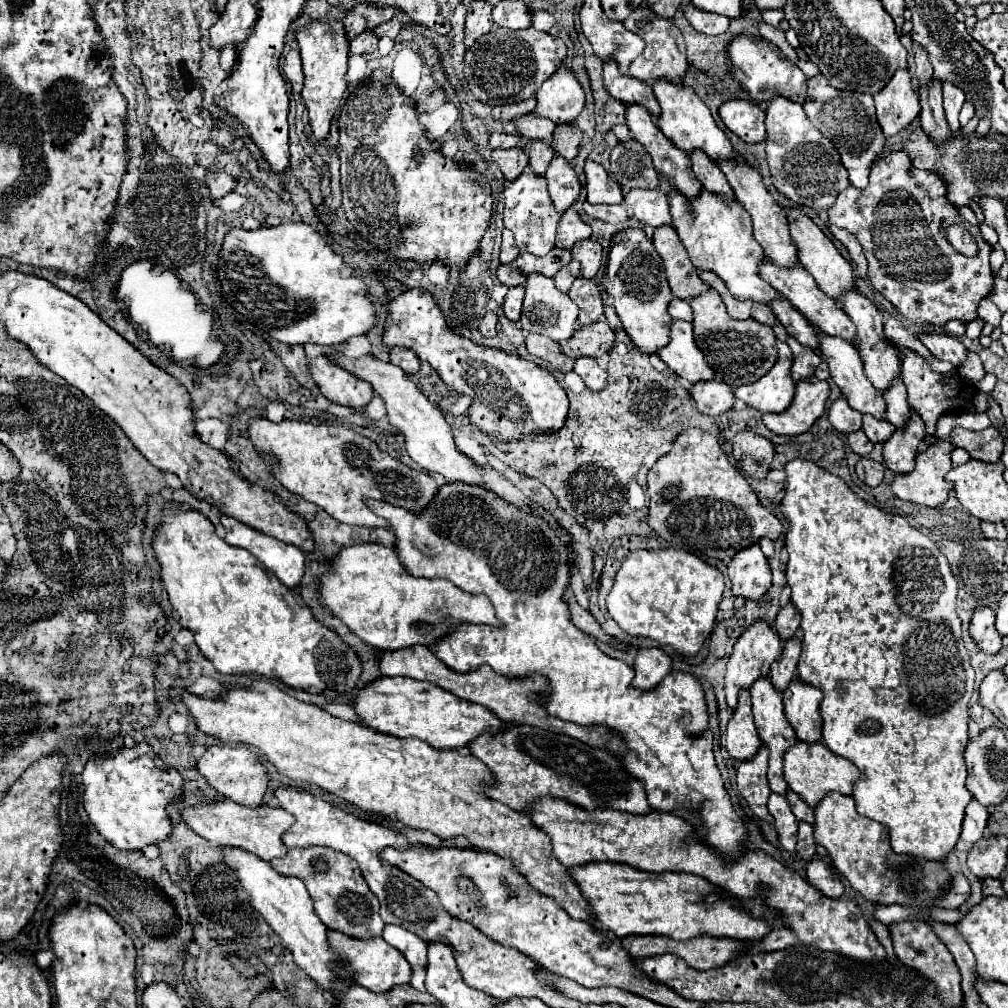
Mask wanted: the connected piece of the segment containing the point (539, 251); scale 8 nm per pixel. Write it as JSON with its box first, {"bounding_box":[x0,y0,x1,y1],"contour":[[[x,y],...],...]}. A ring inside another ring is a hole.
{"bounding_box":[502,170,560,256],"contour":[[[526,170],[522,172],[522,176],[518,176],[518,180],[510,182],[502,194],[504,194],[504,226],[514,234],[520,252],[546,256],[554,248],[556,226],[560,220],[560,214],[556,212],[552,198],[548,194],[546,178],[534,176],[534,172]]]}

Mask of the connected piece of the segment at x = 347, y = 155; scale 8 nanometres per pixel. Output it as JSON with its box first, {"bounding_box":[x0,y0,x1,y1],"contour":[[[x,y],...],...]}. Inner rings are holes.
{"bounding_box":[338,70,492,268],"contour":[[[374,70],[354,92],[350,92],[338,118],[338,154],[342,160],[342,208],[354,228],[374,248],[400,258],[432,264],[442,260],[448,268],[462,268],[478,248],[492,216],[492,188],[484,174],[472,172],[454,158],[444,158],[428,140],[418,120],[418,108],[404,96],[390,74]]]}

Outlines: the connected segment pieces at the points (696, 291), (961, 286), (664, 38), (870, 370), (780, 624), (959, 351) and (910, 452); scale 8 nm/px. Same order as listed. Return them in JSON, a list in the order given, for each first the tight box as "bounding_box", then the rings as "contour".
[{"bounding_box":[654,226,710,300],"contour":[[[660,226],[654,234],[654,248],[664,260],[666,276],[672,288],[672,294],[680,300],[692,300],[710,288],[700,280],[698,270],[690,264],[686,248],[678,240],[678,234],[672,226]]]},{"bounding_box":[828,150,994,328],"contour":[[[900,150],[876,160],[868,188],[846,188],[834,208],[828,210],[828,216],[832,224],[846,228],[858,238],[868,258],[868,278],[872,286],[882,292],[906,320],[942,328],[950,320],[968,324],[978,318],[978,302],[986,298],[994,286],[994,274],[988,264],[992,246],[980,236],[980,228],[972,224],[966,224],[966,228],[980,246],[978,256],[962,256],[946,242],[946,224],[962,224],[962,218],[946,200],[942,180],[938,180],[934,172],[914,168],[906,152]]]},{"bounding_box":[624,4,688,84],"contour":[[[642,4],[642,6],[638,6],[638,10],[634,10],[634,14],[630,14],[626,18],[624,26],[646,42],[646,50],[642,52],[642,56],[638,56],[638,60],[634,60],[634,64],[630,64],[628,76],[642,80],[646,84],[650,84],[654,80],[668,80],[668,82],[684,80],[684,76],[688,72],[686,48],[684,48],[684,38],[672,20],[662,20],[660,16],[654,16],[654,12],[650,12],[650,8],[646,8],[646,4]]]},{"bounding_box":[840,292,900,392],"contour":[[[846,292],[846,296],[842,296],[840,304],[842,304],[842,310],[856,324],[856,330],[858,330],[856,348],[860,350],[860,356],[864,360],[864,370],[866,370],[868,380],[880,392],[888,390],[890,384],[900,376],[900,352],[884,336],[884,320],[882,320],[882,314],[876,310],[876,306],[866,296],[862,296],[858,292]]]},{"bounding_box":[776,604,800,640],"contour":[[[788,604],[788,608],[780,610],[778,612],[778,618],[776,618],[776,632],[782,640],[788,640],[788,638],[794,638],[796,632],[798,632],[798,626],[800,626],[800,616],[798,616],[798,610]]]},{"bounding_box":[918,332,968,366],"contour":[[[922,332],[922,334],[918,334],[918,340],[920,340],[938,360],[952,362],[954,366],[962,364],[964,358],[966,358],[966,352],[968,352],[958,338],[946,336],[946,334],[938,334],[938,332]]]},{"bounding_box":[884,412,926,474],"contour":[[[914,412],[906,428],[896,430],[890,440],[884,444],[884,466],[894,474],[908,474],[914,470],[914,458],[918,446],[924,440],[926,432],[922,430],[922,418]]]}]

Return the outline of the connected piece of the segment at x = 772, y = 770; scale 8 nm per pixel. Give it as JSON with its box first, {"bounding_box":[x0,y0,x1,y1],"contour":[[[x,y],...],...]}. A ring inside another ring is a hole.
{"bounding_box":[750,678,796,796],"contour":[[[768,678],[756,680],[750,688],[750,696],[752,696],[752,712],[754,712],[754,724],[758,730],[760,740],[770,748],[770,768],[768,768],[768,784],[770,790],[786,796],[786,780],[784,780],[784,754],[788,752],[788,748],[796,742],[796,734],[790,728],[786,716],[784,716],[784,706],[782,706],[782,692],[778,692],[776,688],[772,688],[772,684],[768,682]],[[784,742],[792,742],[792,744],[784,744]]]}

